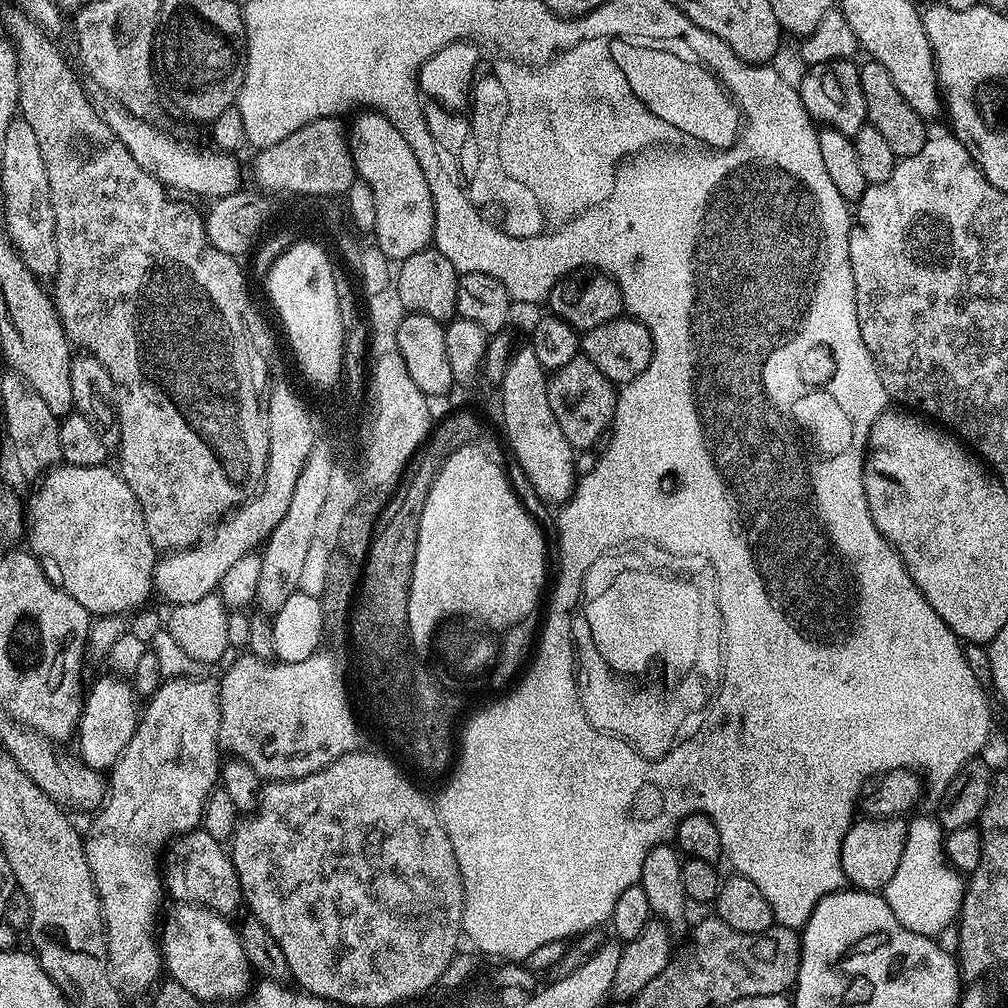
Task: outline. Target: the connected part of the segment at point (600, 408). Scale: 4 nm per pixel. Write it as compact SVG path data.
M583 354L575 356L570 362L566 362L557 372L548 376L548 397L550 398L550 410L554 410L554 418L558 418L558 426L562 426L562 434L566 434L566 442L570 442L573 449L588 450L593 447L595 439L605 435L609 431L612 416L616 412L617 385L594 366Z

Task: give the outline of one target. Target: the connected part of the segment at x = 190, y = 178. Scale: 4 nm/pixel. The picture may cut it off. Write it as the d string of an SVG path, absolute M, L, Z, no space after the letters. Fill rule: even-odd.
M103 101L100 113L115 136L126 146L134 160L144 170L169 189L182 190L206 197L206 200L220 199L241 189L240 170L234 165L231 155L217 152L208 147L204 150L180 142L154 125L145 117L136 116L116 101Z

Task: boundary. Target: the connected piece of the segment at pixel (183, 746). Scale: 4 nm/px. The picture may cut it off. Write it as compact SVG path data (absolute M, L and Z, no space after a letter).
M194 676L168 678L161 683L160 687L152 696L147 697L145 704L148 705L146 705L145 708L143 705L142 711L139 713L136 729L130 738L130 742L126 746L126 750L122 750L122 758L118 758L116 765L110 769L110 787L108 789L108 795L102 807L99 809L98 815L95 817L97 820L89 826L88 832L86 828L84 853L86 854L86 862L90 866L90 874L96 883L96 893L100 896L100 904L103 906L104 910L104 925L108 931L108 967L112 969L112 979L116 987L128 998L131 998L131 996L140 996L144 991L147 993L162 976L162 957L157 936L158 921L162 916L160 903L166 900L166 889L164 887L162 868L158 863L158 857L165 851L169 841L177 834L194 832L201 827L204 819L206 798L211 794L213 788L217 787L220 778L220 766L222 763L222 748L220 743L220 686L215 679L208 679L209 678L197 678Z

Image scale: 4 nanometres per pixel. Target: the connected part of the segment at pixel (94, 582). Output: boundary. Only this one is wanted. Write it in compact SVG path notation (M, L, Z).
M61 463L44 473L39 481L40 489L26 500L27 547L46 565L47 571L54 574L59 587L96 618L132 614L147 605L144 603L148 595L151 597L154 592L152 575L158 559L158 550L150 542L134 490L126 486L115 467L108 467Z

